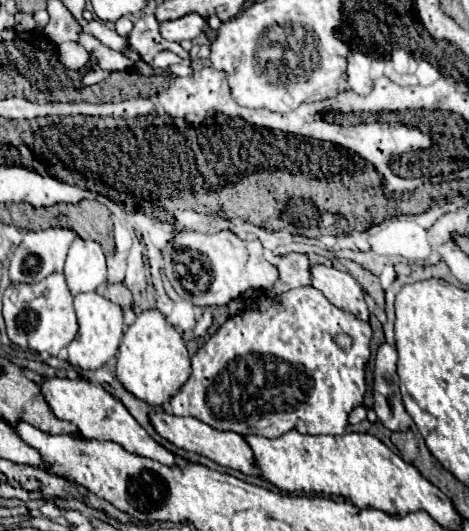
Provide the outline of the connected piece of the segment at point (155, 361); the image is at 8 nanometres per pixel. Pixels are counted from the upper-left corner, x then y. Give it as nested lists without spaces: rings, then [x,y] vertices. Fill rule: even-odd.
[[[142,311],[124,331],[124,339],[118,349],[116,375],[132,395],[154,407],[166,403],[186,383],[190,377],[190,355],[186,343],[160,311]]]

